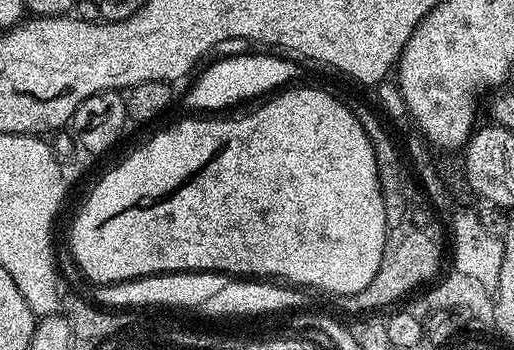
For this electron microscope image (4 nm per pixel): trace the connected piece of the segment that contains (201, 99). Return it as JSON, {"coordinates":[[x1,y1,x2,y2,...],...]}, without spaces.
{"coordinates":[[270,53,239,54,213,63,200,74,193,88,186,94,186,106,193,110,219,110,261,94,268,95,294,83,294,79,301,74,300,66,291,61,294,59,290,57]]}

